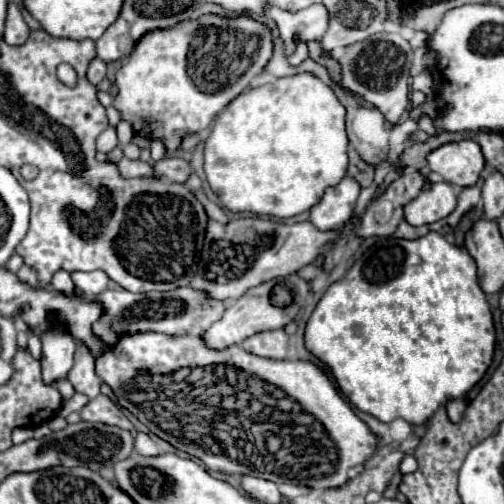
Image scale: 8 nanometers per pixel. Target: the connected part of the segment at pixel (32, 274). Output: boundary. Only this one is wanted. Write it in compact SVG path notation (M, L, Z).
M24 264L24 266L18 270L18 278L20 278L22 282L30 284L32 288L38 286L38 272L36 272L32 266L26 266L26 264Z

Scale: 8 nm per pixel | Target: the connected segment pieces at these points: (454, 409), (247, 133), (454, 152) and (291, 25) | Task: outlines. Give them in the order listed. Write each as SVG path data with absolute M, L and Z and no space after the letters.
M464 398L448 402L448 404L446 404L446 412L448 412L450 422L458 422L458 420L462 420L462 418L464 418L464 412L466 412L466 406L468 406L468 402L466 402Z
M294 74L270 84L250 88L236 96L214 120L214 128L204 146L204 170L210 188L232 212L270 214L290 218L310 210L320 202L328 186L336 186L348 168L346 108L330 86L314 74Z
M474 140L448 142L428 154L428 166L450 184L474 186L484 168L484 156Z
M312 4L294 14L284 12L276 6L266 6L266 12L278 24L278 30L280 30L280 36L284 38L288 54L294 52L294 44L292 44L294 32L298 32L304 42L320 40L326 34L328 24L330 24L330 12L324 4Z

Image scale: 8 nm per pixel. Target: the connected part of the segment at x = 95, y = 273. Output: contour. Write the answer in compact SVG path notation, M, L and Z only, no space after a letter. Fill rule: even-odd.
M92 270L92 272L70 272L72 282L76 288L80 288L86 296L96 296L106 290L108 286L108 276L102 270Z

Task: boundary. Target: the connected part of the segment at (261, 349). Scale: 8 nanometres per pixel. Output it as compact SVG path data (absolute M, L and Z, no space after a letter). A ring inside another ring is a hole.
M284 330L260 332L260 334L254 334L254 336L246 338L240 346L244 350L256 354L256 356L282 360L288 354L288 334Z

